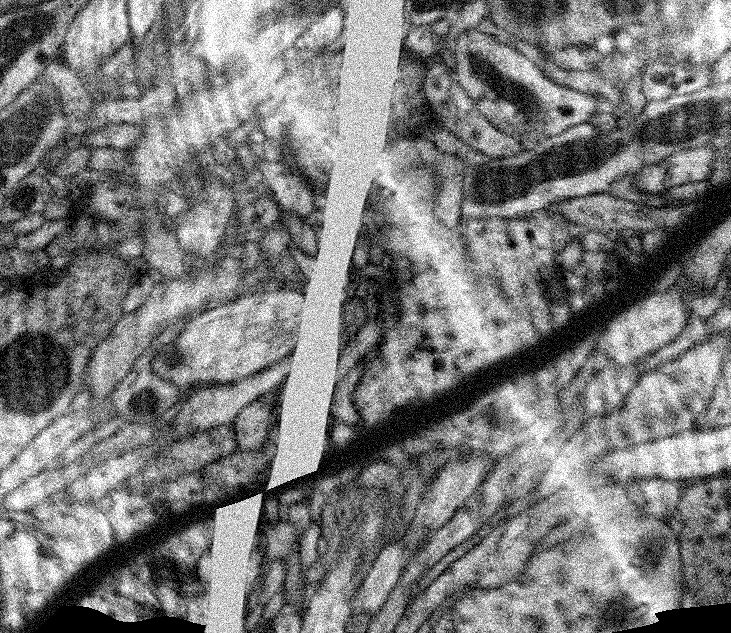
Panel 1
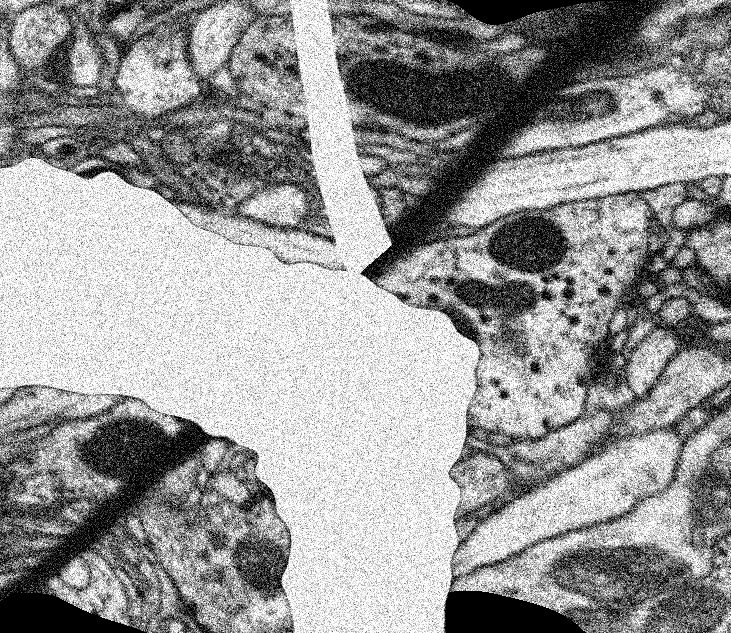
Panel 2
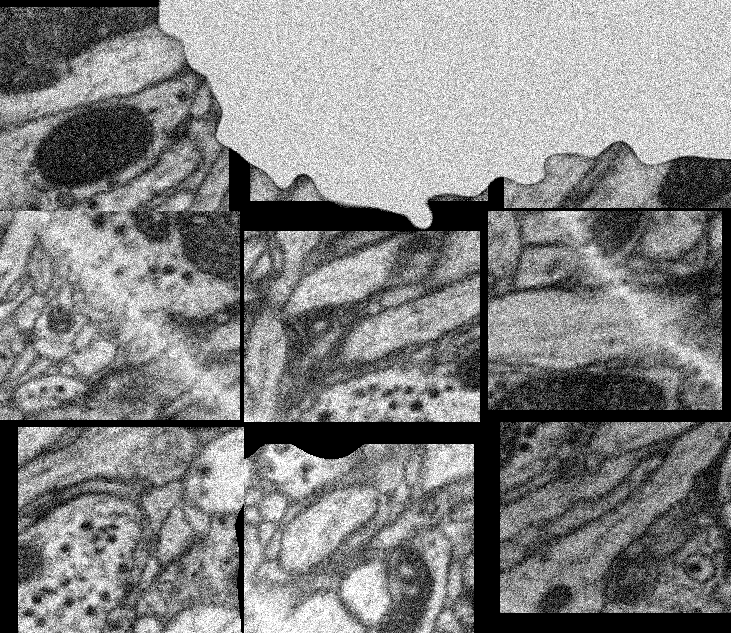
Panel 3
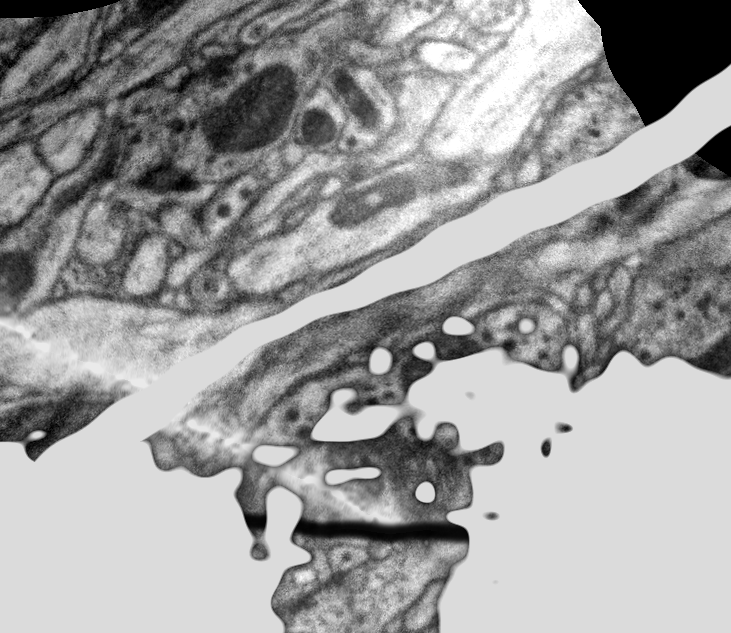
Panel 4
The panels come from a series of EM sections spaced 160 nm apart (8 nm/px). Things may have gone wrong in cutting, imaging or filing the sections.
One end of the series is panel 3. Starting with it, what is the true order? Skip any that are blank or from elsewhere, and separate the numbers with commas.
3, 4, 2, 1

